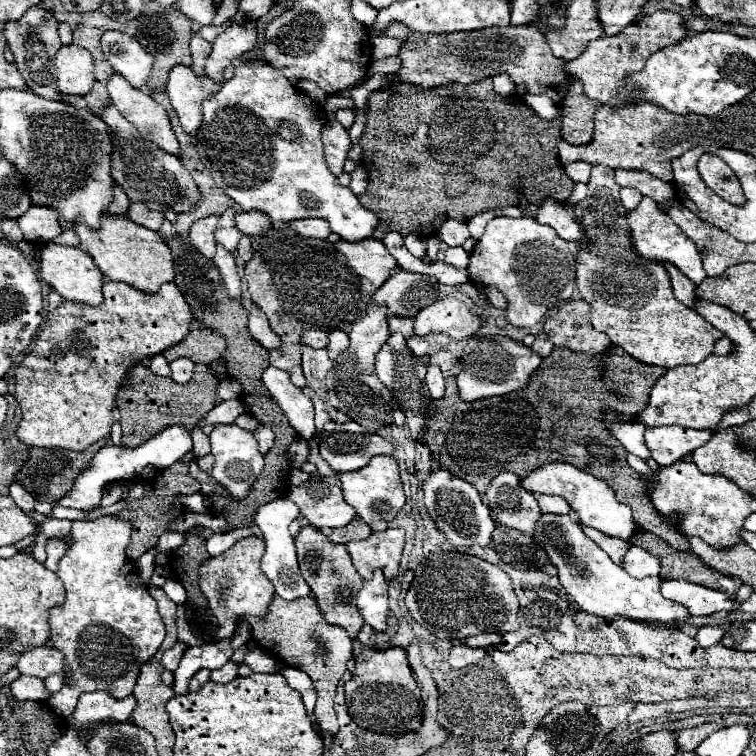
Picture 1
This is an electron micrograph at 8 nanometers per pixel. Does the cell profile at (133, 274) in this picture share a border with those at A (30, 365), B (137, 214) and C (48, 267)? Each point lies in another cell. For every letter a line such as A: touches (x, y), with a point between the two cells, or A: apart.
A: touches (137, 288)
B: touches (139, 224)
C: touches (93, 261)

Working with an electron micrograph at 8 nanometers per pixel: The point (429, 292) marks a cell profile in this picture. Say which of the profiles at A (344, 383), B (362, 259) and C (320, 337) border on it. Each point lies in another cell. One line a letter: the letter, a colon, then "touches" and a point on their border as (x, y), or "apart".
A: touches (382, 304)
B: touches (387, 278)
C: apart

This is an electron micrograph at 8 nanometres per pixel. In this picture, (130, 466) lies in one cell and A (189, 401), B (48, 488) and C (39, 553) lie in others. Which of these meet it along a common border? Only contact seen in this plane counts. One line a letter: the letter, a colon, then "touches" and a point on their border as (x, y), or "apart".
A: touches (155, 434)
B: touches (83, 470)
C: apart

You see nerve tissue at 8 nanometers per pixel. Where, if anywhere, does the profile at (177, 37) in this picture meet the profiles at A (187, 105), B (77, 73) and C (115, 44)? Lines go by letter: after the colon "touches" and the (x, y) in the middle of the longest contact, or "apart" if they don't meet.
A: touches (171, 68)
B: apart
C: touches (149, 53)

